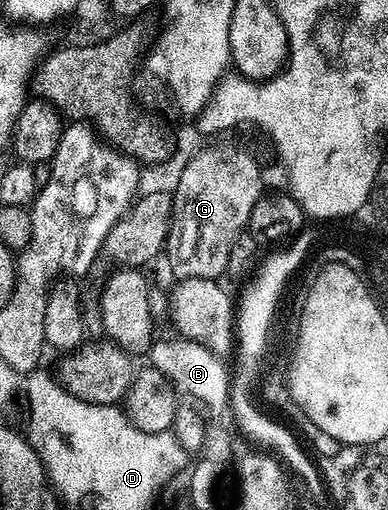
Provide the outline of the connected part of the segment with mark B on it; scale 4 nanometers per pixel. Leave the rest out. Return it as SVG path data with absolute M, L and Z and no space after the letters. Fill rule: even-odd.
M157 339L152 344L148 352L151 367L171 380L177 395L183 401L202 409L211 419L219 419L220 415L224 412L226 414L229 409L231 375L223 364L225 361L191 339L177 339Z

